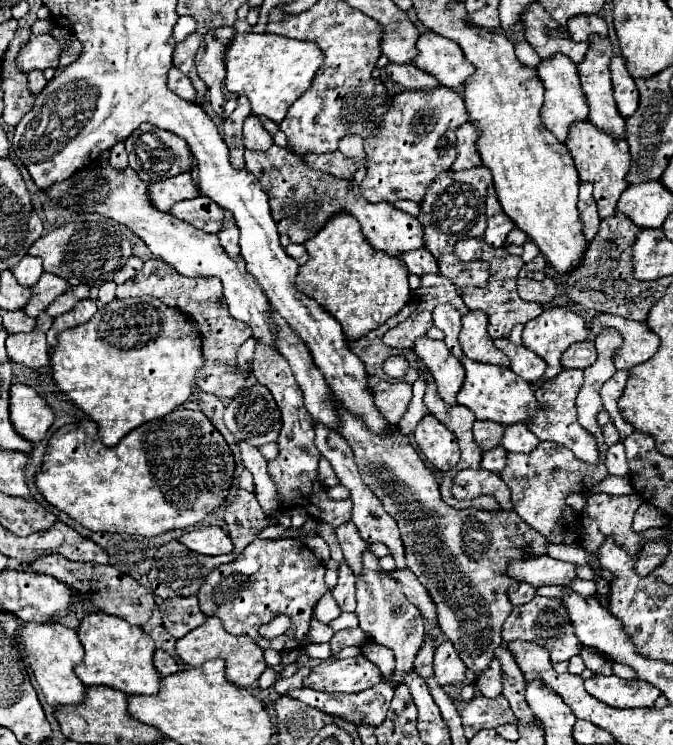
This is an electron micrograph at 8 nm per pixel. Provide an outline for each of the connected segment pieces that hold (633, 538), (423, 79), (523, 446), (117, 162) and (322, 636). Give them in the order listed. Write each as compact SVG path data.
M594 494L588 498L588 504L586 504L586 514L584 510L580 512L580 526L582 530L586 530L588 534L582 532L582 536L578 538L578 544L586 550L588 558L590 558L590 568L596 572L596 594L598 594L598 600L602 606L608 606L608 596L610 596L610 582L602 582L600 578L600 562L598 562L598 548L602 546L604 538L612 536L612 540L622 546L630 556L636 556L638 550L640 550L640 540L642 536L638 536L634 530L632 530L632 518L634 518L634 512L638 510L638 506L642 504L640 496L638 494L628 494L628 496L610 496L610 494Z
M388 62L386 64L386 74L398 82L400 86L408 88L408 90L424 90L424 88L436 88L440 86L430 74L418 70L414 64L394 64L394 62Z
M512 424L504 428L504 436L502 436L502 446L508 452L522 452L528 454L538 446L538 438L526 428L526 424Z
M118 144L118 146L114 146L112 150L110 150L110 166L114 168L114 170L126 170L128 168L128 154L126 154L126 148L124 148L124 144Z
M316 618L312 620L312 624L310 624L310 632L308 632L308 638L310 638L312 644L330 642L332 634L334 634L334 632L332 632L332 628L330 628L328 624L322 624L322 622L318 622Z

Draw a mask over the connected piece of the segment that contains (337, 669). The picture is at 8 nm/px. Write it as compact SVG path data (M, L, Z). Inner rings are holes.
M366 656L358 658L328 658L312 668L310 676L304 680L306 688L322 692L358 692L378 684L380 672Z

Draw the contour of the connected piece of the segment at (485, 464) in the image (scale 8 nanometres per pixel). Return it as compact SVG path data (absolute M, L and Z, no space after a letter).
M498 446L494 450L488 450L488 452L482 454L480 466L484 470L490 470L490 472L496 472L498 474L504 468L504 464L506 464L506 450L502 446Z

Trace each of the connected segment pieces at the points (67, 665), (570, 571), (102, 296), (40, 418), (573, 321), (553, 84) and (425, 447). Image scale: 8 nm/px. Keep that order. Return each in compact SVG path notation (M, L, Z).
M26 622L20 630L20 642L24 656L28 658L28 664L34 672L34 678L38 686L42 688L46 702L56 708L56 706L68 706L84 700L86 686L82 680L74 674L74 666L82 662L84 658L84 648L76 636L76 630L66 628L60 622Z
M532 556L522 560L512 560L506 568L506 574L518 582L526 582L532 586L570 586L570 580L576 576L574 564L554 560L550 556Z
M104 282L102 286L100 286L100 290L98 290L98 300L102 302L102 304L108 304L108 302L112 302L114 298L116 298L116 284L114 282Z
M12 384L8 410L14 430L28 442L40 442L54 422L54 412L46 400L24 384Z
M548 308L548 310L542 312L542 316L530 320L530 322L524 326L522 344L524 344L528 350L536 352L536 354L548 364L544 376L542 376L540 380L534 380L534 382L532 382L532 390L538 390L544 382L556 378L556 376L560 374L560 370L562 370L562 366L560 366L562 354L568 350L570 344L574 344L574 342L584 342L586 336L588 336L588 328L586 328L584 320L582 320L578 314L570 312L568 308Z
M554 54L550 58L544 58L542 64L536 68L540 82L544 84L544 106L540 110L544 126L560 140L564 142L568 136L568 128L576 120L586 120L588 118L588 104L582 94L582 86L578 84L578 74L576 74L576 64L566 58L564 54Z
M428 414L420 420L414 432L414 442L436 470L448 472L458 464L458 440L454 440L454 434L434 420L434 416Z

